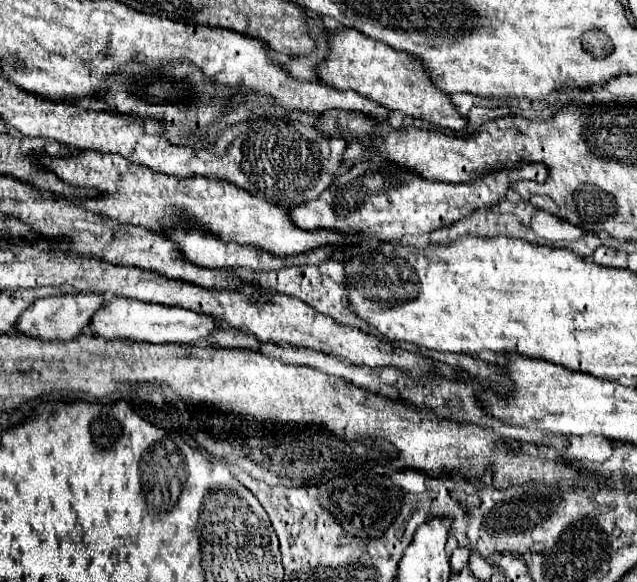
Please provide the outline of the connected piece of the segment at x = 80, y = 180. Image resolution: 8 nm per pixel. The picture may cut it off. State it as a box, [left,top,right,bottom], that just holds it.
[42,151,346,261]

